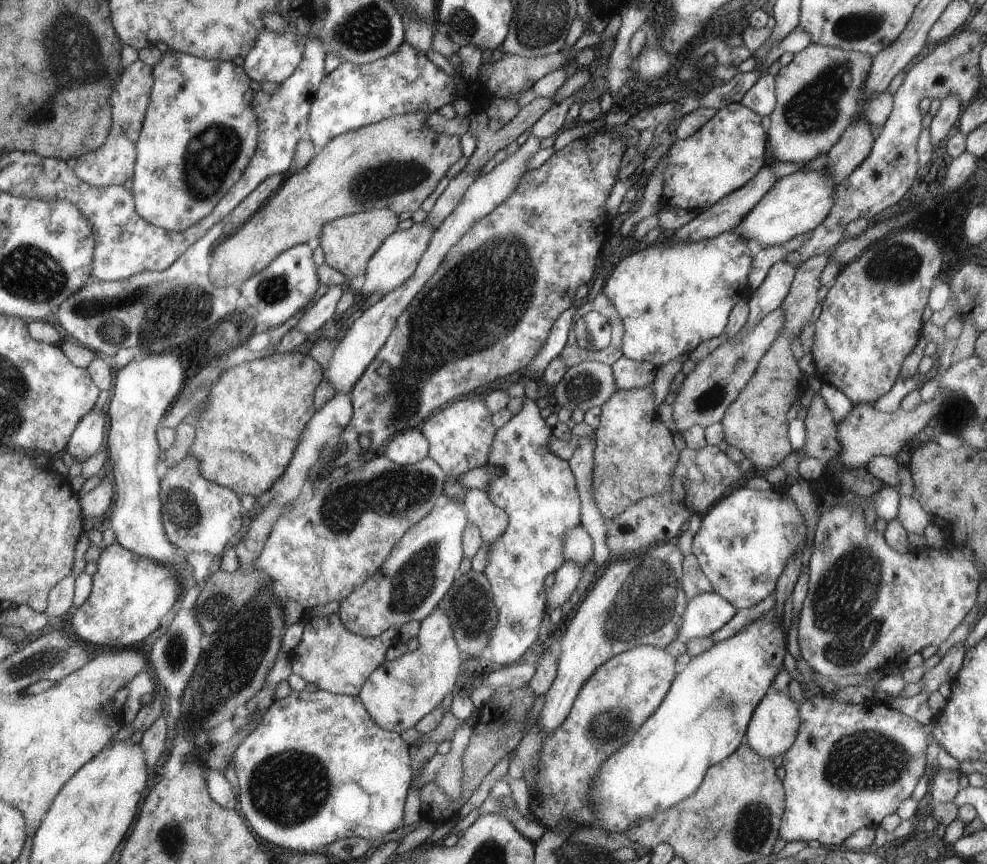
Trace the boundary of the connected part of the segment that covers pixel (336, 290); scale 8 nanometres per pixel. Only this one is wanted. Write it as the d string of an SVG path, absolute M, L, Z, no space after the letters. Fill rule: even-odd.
M330 286L321 298L314 301L312 308L308 308L308 311L302 314L302 318L298 320L293 329L304 332L308 336L318 332L334 316L336 304L338 304L342 294L342 286Z

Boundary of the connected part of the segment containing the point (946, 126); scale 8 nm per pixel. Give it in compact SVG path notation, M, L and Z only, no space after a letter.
M948 96L937 104L937 111L929 126L931 146L938 148L938 144L949 137L950 130L957 125L956 121L961 117L964 104L958 102L956 96Z

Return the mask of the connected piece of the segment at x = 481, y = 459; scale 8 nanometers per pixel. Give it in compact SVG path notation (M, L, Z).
M464 397L464 400L456 400L438 414L429 416L428 420L421 424L420 429L430 444L428 457L436 461L448 476L456 478L460 478L460 474L473 468L486 466L491 444L498 432L496 426L492 424L492 412L480 397Z

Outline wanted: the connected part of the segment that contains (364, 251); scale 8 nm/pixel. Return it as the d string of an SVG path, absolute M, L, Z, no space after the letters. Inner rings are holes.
M367 210L332 220L323 228L320 236L320 246L325 254L325 263L351 279L354 276L364 276L367 264L376 251L383 246L384 240L398 231L398 214L392 210Z

